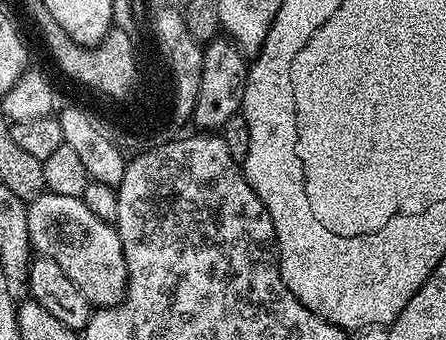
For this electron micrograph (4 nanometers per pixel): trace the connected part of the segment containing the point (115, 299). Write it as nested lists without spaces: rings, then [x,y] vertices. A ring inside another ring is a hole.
[[[45,193],[31,200],[28,203],[28,232],[33,252],[58,261],[58,265],[62,265],[62,273],[78,285],[93,308],[113,307],[124,300],[128,270],[120,235],[111,222],[100,220],[86,209],[83,198]]]

